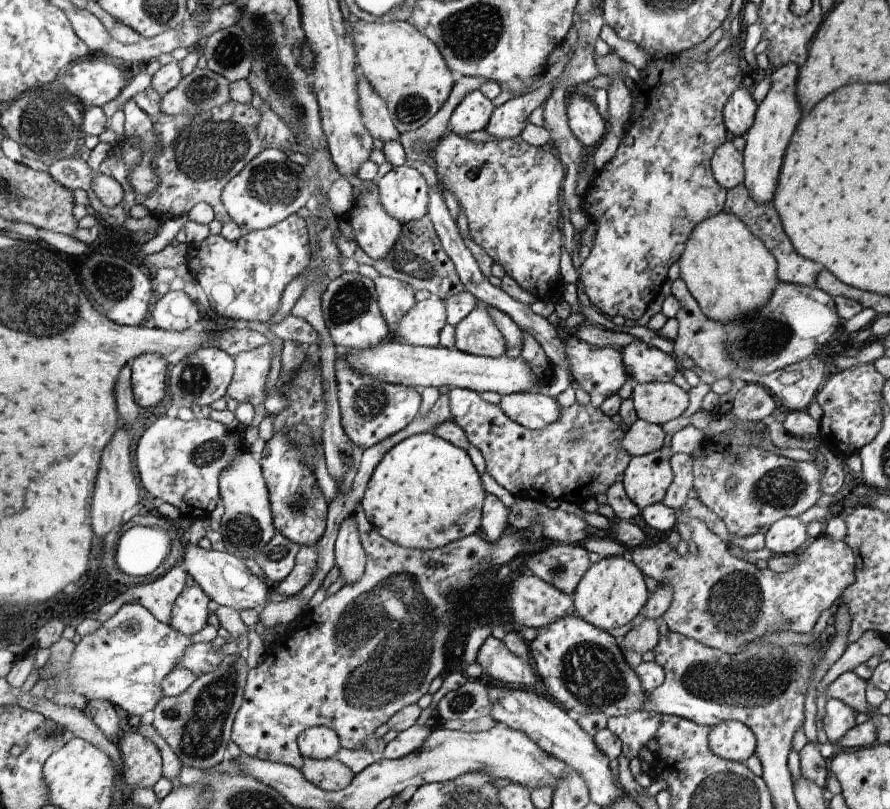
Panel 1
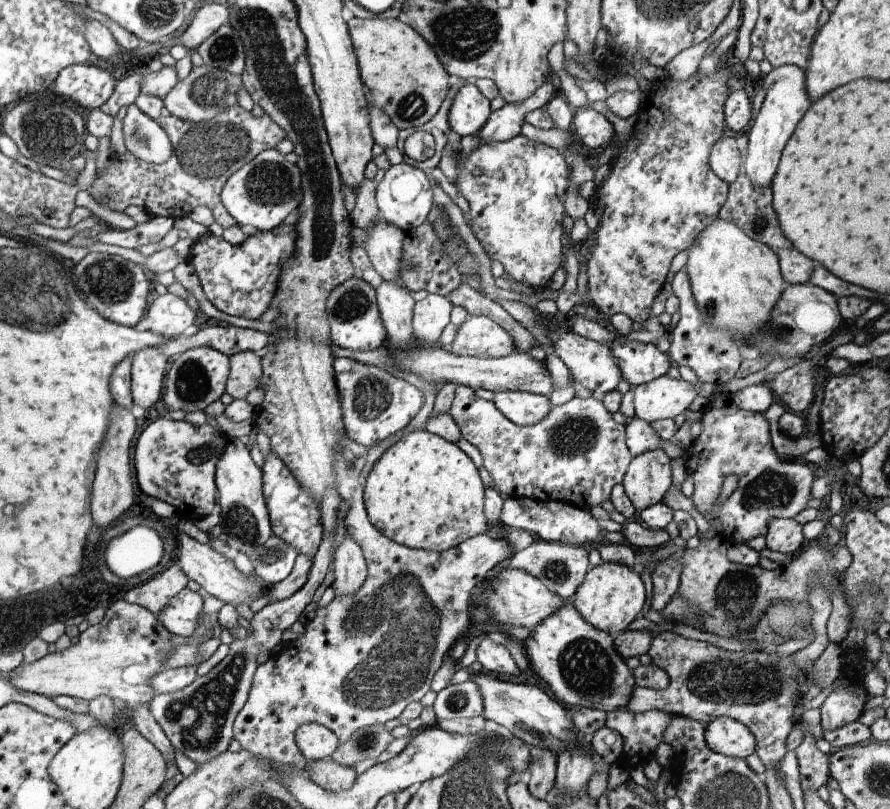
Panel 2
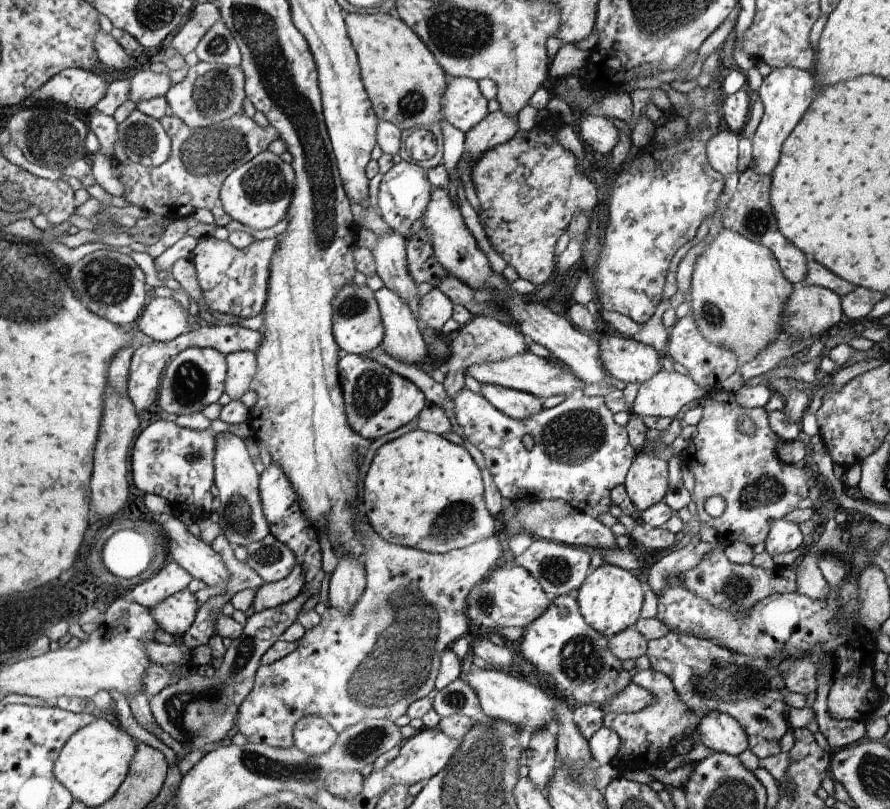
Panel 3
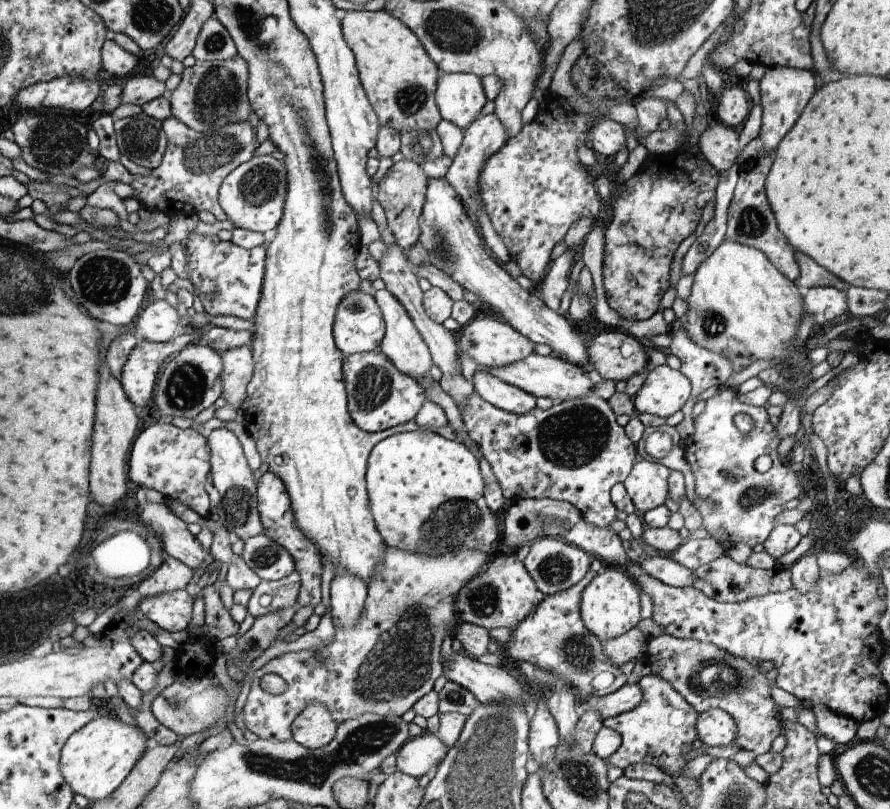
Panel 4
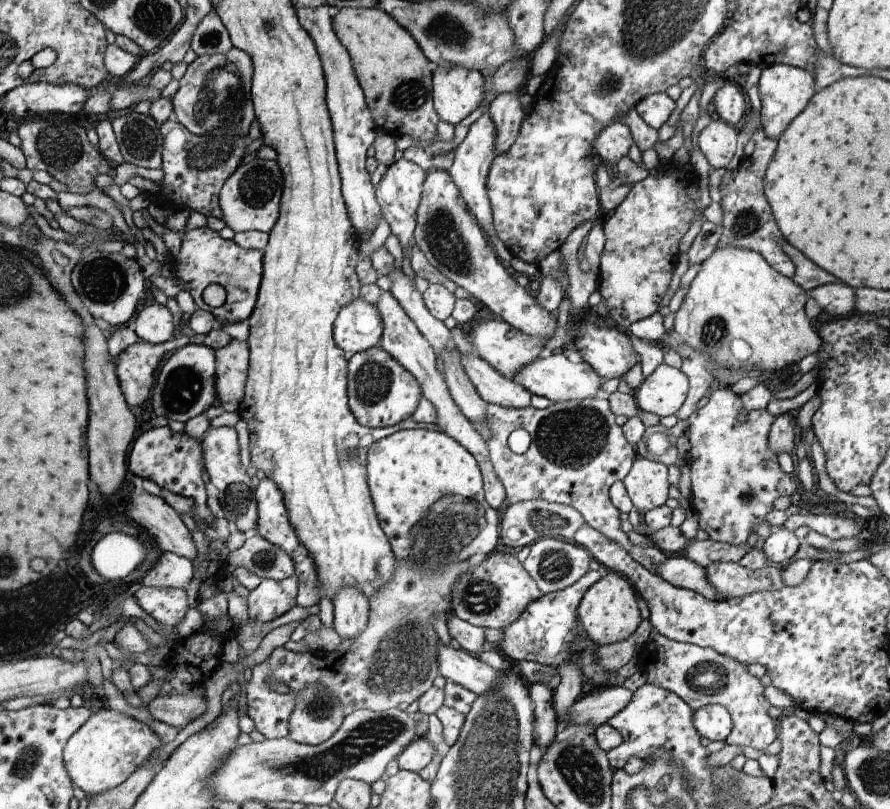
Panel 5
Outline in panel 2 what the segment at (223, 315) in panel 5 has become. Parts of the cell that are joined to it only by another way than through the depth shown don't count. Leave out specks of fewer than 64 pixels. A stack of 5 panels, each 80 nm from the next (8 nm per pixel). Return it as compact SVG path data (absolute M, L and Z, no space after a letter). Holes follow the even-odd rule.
M296 223L270 231L250 236L240 246L233 246L226 239L209 233L195 241L188 260L194 265L208 300L219 311L260 320L260 316L270 308L274 292L279 293L284 266L292 260L299 240Z

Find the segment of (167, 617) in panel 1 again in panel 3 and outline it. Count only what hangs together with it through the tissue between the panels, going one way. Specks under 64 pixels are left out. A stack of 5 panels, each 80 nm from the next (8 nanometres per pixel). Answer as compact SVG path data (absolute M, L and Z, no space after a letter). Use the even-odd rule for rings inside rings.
M168 560L166 566L155 576L136 585L134 589L127 592L126 597L130 602L136 602L151 609L171 594L186 589L192 579L194 579L193 576L179 563Z

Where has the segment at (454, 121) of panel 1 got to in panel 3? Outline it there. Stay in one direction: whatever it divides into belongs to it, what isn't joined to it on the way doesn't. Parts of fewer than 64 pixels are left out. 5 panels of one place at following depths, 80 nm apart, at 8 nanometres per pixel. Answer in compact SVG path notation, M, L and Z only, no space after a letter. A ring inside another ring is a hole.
M453 77L441 100L443 118L466 134L489 113L488 101L476 79Z

